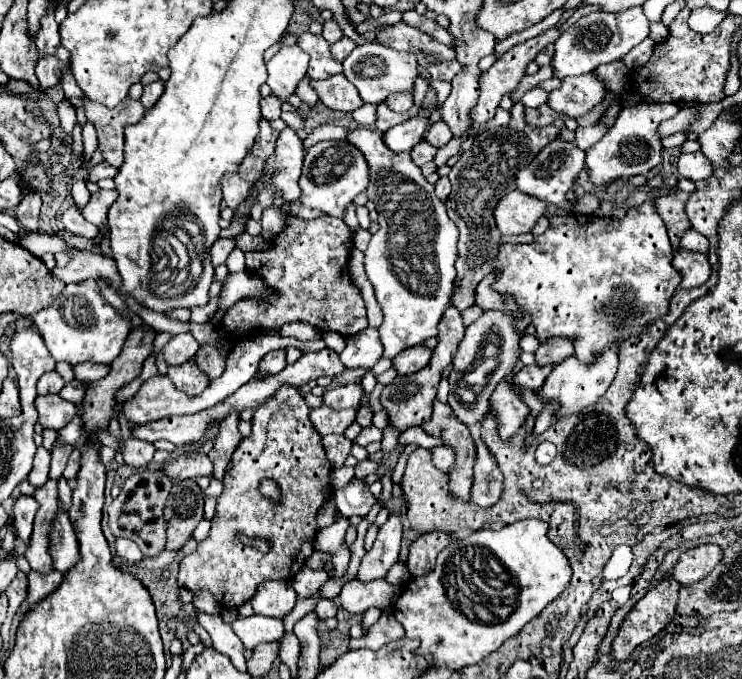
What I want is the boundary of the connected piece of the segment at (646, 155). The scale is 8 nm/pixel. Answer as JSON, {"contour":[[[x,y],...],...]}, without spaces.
{"contour":[[[663,104],[663,106],[635,106],[635,108],[623,108],[617,122],[601,138],[593,148],[589,148],[585,154],[585,164],[589,168],[589,178],[595,186],[609,184],[617,178],[627,180],[635,174],[647,174],[649,170],[661,166],[661,136],[657,132],[661,118],[657,118],[657,112],[661,112],[663,120],[673,118],[679,112],[679,104]]]}

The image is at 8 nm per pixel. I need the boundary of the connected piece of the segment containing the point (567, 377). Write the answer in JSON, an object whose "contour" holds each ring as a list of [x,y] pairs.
{"contour":[[[609,346],[609,350],[605,350],[605,354],[601,354],[601,358],[595,358],[593,362],[587,362],[587,364],[579,362],[577,356],[569,356],[551,370],[551,374],[547,376],[547,380],[545,380],[543,388],[541,388],[541,396],[547,398],[547,400],[557,398],[561,402],[561,410],[557,412],[557,418],[565,416],[565,414],[579,412],[585,406],[595,404],[605,394],[607,386],[615,378],[617,366],[619,366],[617,352],[619,352],[619,346]]]}

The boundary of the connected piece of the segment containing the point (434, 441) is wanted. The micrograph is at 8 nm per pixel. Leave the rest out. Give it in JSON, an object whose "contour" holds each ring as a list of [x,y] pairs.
{"contour":[[[411,428],[409,432],[405,430],[401,436],[399,436],[399,440],[397,440],[397,446],[405,446],[405,444],[417,444],[417,446],[421,446],[421,448],[433,448],[433,446],[439,446],[439,444],[443,444],[439,438],[433,438],[433,436],[429,436],[423,428]]]}

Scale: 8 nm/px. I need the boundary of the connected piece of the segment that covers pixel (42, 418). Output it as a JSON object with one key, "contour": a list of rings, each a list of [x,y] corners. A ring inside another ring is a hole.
{"contour":[[[57,394],[39,396],[35,400],[35,408],[39,412],[39,424],[43,428],[53,428],[53,430],[61,430],[67,422],[71,422],[79,414],[73,402],[67,402]]]}

